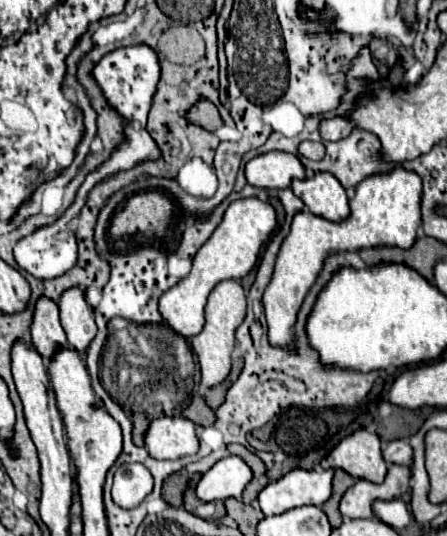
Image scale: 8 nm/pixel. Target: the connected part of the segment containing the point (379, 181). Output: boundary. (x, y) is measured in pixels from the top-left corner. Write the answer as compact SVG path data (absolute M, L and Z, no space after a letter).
M398 167L386 175L372 175L364 179L356 187L356 195L350 201L352 215L340 223L332 223L308 211L298 213L294 217L290 235L284 239L280 247L270 285L264 291L268 343L280 349L296 349L294 343L296 315L304 303L306 293L316 283L324 267L324 261L330 253L346 253L346 251L358 253L370 247L410 249L416 241L418 235L416 231L422 225L420 201L422 201L422 179L414 171Z

